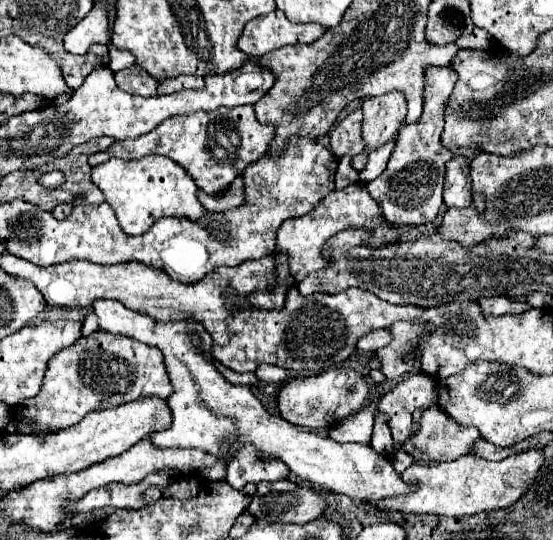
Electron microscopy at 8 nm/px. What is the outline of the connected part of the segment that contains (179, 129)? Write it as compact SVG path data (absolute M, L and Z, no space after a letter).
M251 105L233 107L233 109L221 107L211 113L189 113L173 117L169 121L163 121L157 129L153 129L153 133L147 133L145 137L117 141L113 143L113 149L91 155L89 165L97 167L109 161L111 157L129 161L129 159L143 159L147 155L163 155L173 159L177 165L181 165L187 171L187 175L197 183L199 189L203 189L209 195L215 195L227 189L229 183L235 177L239 177L251 161L257 161L267 153L273 135L275 129L261 125Z

